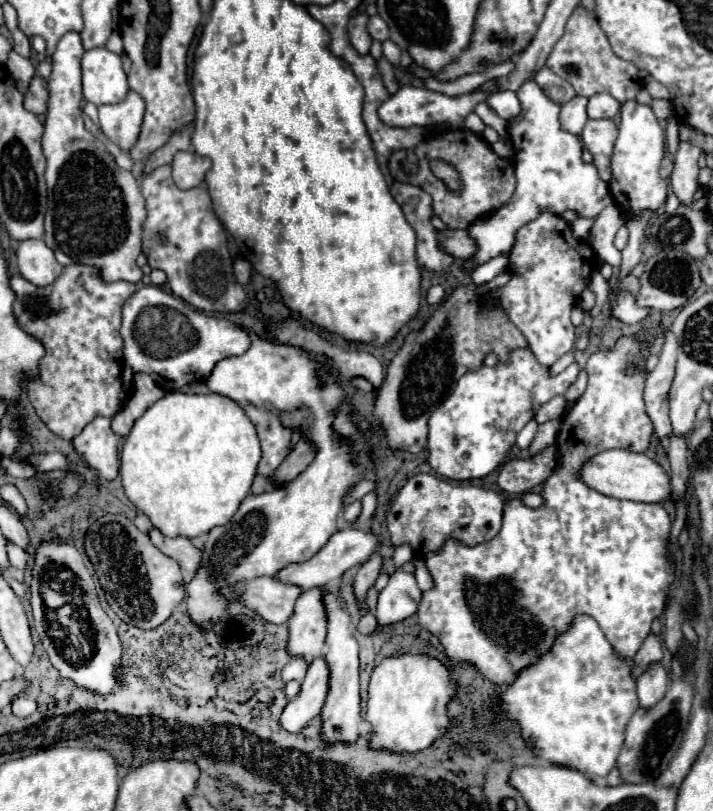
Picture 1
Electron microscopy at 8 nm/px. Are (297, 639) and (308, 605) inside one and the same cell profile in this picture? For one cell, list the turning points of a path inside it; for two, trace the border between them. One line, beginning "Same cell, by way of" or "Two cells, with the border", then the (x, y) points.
Same cell, by way of (296, 638)

